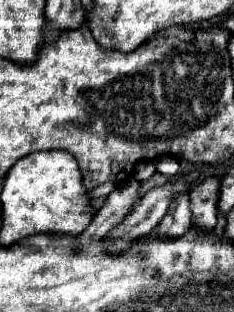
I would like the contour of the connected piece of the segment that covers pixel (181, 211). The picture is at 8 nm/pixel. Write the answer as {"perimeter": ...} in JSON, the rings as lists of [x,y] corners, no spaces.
{"perimeter":[[[184,192],[172,198],[172,206],[168,208],[162,222],[156,226],[156,232],[162,236],[178,238],[188,230],[190,224],[192,224],[192,212],[190,212],[190,202],[188,202],[188,192]]]}

